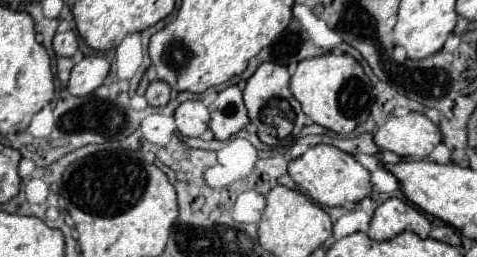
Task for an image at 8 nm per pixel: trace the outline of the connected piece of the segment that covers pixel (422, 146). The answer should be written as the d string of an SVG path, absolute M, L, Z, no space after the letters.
M407 113L403 117L389 117L385 125L377 127L375 143L399 157L423 159L441 143L441 131L423 113Z

